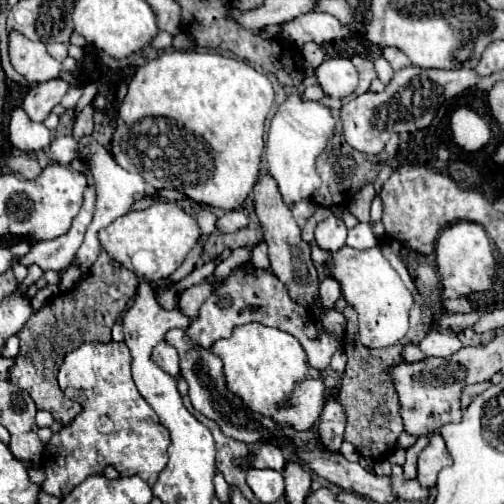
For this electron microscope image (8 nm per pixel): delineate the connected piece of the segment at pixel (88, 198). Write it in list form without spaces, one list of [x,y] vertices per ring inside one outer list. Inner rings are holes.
[[[88,185],[84,191],[84,205],[80,209],[80,213],[76,215],[76,219],[72,221],[70,231],[52,241],[32,243],[30,253],[26,257],[22,257],[22,263],[24,265],[36,263],[44,271],[46,269],[62,271],[64,267],[68,267],[70,261],[74,259],[76,251],[80,249],[80,243],[84,241],[84,235],[86,235],[88,225],[92,223],[94,211],[96,211],[96,189],[94,189],[94,185]]]

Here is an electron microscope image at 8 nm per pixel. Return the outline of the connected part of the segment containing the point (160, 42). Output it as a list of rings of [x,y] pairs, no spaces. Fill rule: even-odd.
[[[164,31],[164,33],[158,33],[156,39],[150,45],[156,47],[156,49],[170,49],[172,47],[172,41],[174,41],[174,35],[168,33],[168,31]]]

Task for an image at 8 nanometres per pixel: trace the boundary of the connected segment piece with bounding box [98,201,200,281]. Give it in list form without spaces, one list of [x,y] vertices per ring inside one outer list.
[[[158,201],[144,211],[130,211],[118,217],[98,235],[102,251],[112,255],[112,259],[120,263],[124,269],[132,269],[132,257],[138,251],[152,251],[156,269],[152,275],[144,275],[144,279],[150,281],[170,277],[182,265],[190,249],[196,245],[198,237],[200,237],[200,227],[196,219],[190,213],[186,213],[186,209],[182,209],[178,203],[168,203],[168,201]]]

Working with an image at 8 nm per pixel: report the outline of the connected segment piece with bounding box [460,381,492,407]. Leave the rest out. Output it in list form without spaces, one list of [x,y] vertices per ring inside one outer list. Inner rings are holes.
[[[484,381],[484,383],[474,383],[474,385],[464,387],[462,397],[460,397],[460,399],[462,399],[462,407],[468,407],[468,405],[470,405],[470,401],[472,401],[476,395],[480,395],[482,391],[486,391],[490,385],[492,385],[490,381]]]

